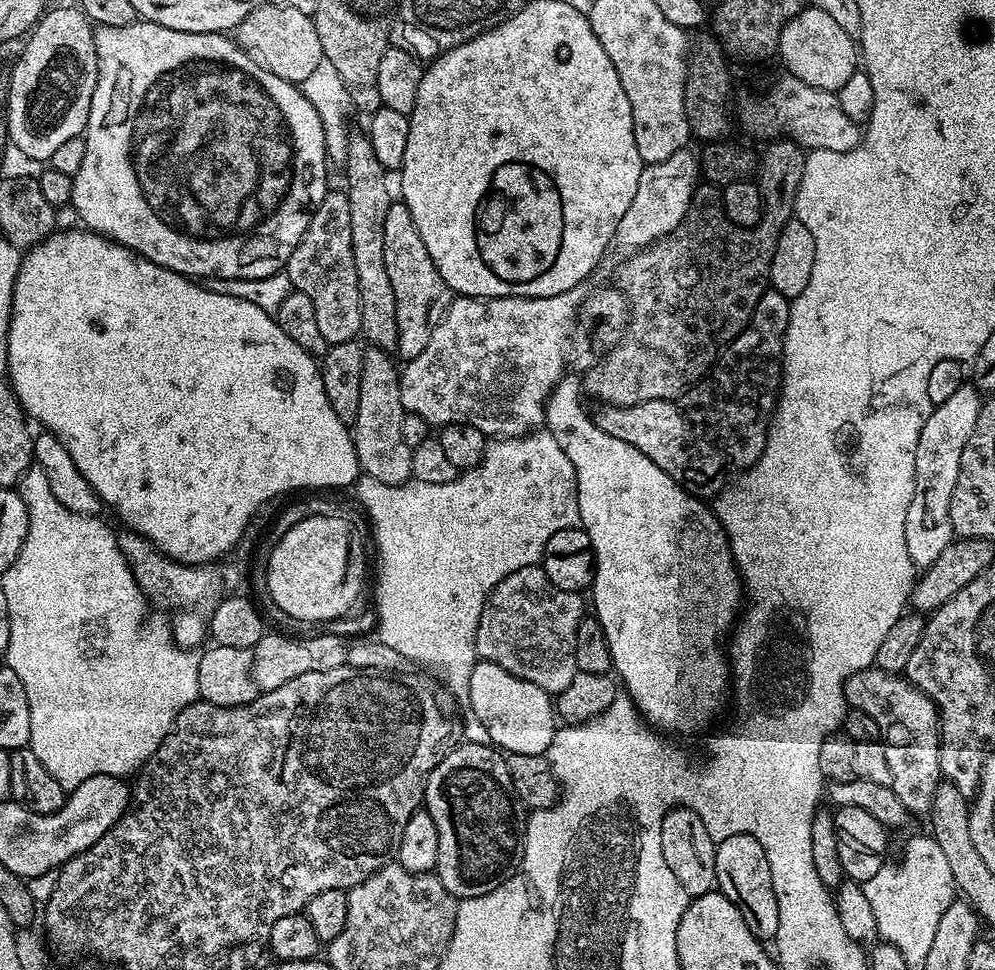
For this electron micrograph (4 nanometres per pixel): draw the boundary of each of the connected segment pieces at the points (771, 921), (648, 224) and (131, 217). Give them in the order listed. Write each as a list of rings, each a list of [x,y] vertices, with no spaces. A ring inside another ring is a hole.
[[[741,832],[721,840],[716,845],[714,866],[716,888],[726,899],[734,902],[746,926],[750,926],[750,934],[754,934],[761,942],[771,941],[778,930],[778,898],[770,874],[770,862],[766,862],[766,850],[762,850],[762,842]]]
[[[692,150],[670,154],[670,158],[666,158],[666,162],[645,164],[638,178],[638,190],[634,190],[634,202],[630,202],[630,210],[626,210],[626,214],[622,214],[616,227],[614,240],[617,245],[620,243],[621,250],[628,252],[627,254],[635,254],[645,248],[651,248],[657,240],[662,240],[672,233],[683,222],[684,217],[688,214],[688,209],[692,206],[692,198],[696,195],[699,176],[698,156]]]
[[[146,19],[130,26],[99,26],[95,29],[96,34],[96,89],[94,98],[90,102],[90,114],[88,115],[88,127],[83,133],[86,142],[86,155],[82,158],[82,166],[78,166],[75,176],[72,177],[72,203],[71,207],[76,208],[80,215],[79,223],[85,229],[97,232],[99,236],[113,240],[115,244],[129,248],[132,252],[144,256],[150,262],[154,262],[163,268],[169,268],[175,272],[180,272],[189,278],[219,278],[222,280],[245,280],[246,278],[266,278],[270,274],[281,271],[287,265],[290,254],[298,246],[298,242],[306,234],[308,227],[314,223],[312,211],[324,200],[324,195],[328,192],[328,166],[330,159],[324,141],[323,120],[318,116],[318,111],[312,109],[303,95],[298,94],[297,89],[288,80],[280,80],[278,74],[265,72],[262,66],[254,62],[244,53],[243,48],[236,43],[231,35],[222,32],[183,32],[182,30],[170,30],[166,26],[151,24]]]

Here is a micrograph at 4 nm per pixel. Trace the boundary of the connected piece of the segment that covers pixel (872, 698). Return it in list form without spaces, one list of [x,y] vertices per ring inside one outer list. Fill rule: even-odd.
[[[875,666],[864,667],[844,683],[844,702],[848,708],[862,710],[878,722],[886,763],[890,765],[892,789],[898,794],[898,802],[902,802],[913,817],[927,817],[932,811],[936,786],[942,778],[940,714],[936,711],[936,703],[909,684],[903,675],[883,672]]]

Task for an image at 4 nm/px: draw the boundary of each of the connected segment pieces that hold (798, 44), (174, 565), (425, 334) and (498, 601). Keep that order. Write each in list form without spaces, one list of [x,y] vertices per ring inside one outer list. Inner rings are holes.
[[[815,4],[803,8],[783,27],[777,44],[789,75],[798,77],[807,85],[827,92],[838,92],[846,84],[852,73],[858,70],[859,55],[855,39],[846,34],[842,26],[826,10]]]
[[[124,530],[124,533],[121,531],[116,541],[127,556],[128,563],[132,565],[136,581],[146,589],[147,595],[151,599],[153,596],[154,599],[160,600],[162,607],[176,611],[172,616],[171,639],[181,649],[199,649],[208,636],[208,620],[212,611],[220,603],[226,590],[221,569],[216,569],[212,564],[179,564],[177,560],[170,559],[159,548],[155,548],[151,540],[131,530]]]
[[[393,202],[390,210],[386,210],[384,252],[386,271],[394,286],[394,302],[398,302],[398,342],[395,351],[400,352],[401,361],[407,362],[418,358],[418,354],[426,350],[430,334],[434,334],[438,322],[448,310],[450,289],[442,274],[438,274],[438,266],[434,266],[434,258],[430,258],[426,242],[422,242],[422,234],[418,234],[418,226],[414,226],[414,218],[410,218],[410,210],[403,202]]]
[[[543,567],[514,570],[514,574],[498,582],[498,586],[492,589],[484,601],[476,631],[476,655],[480,660],[502,666],[502,670],[514,674],[519,680],[534,682],[534,686],[538,686],[543,692],[559,694],[566,690],[566,686],[570,686],[570,681],[577,672],[574,638],[578,638],[578,626],[586,615],[584,604],[586,608],[586,600],[581,593],[558,590],[558,586],[554,586],[554,582],[546,578]]]

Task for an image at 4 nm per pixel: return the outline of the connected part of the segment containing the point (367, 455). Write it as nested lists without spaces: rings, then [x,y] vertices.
[[[369,347],[365,351],[360,375],[358,418],[350,431],[361,473],[378,478],[378,482],[398,486],[412,480],[412,449],[408,447],[406,438],[402,438],[402,418],[406,413],[400,393],[400,372],[388,356],[387,351],[378,348]]]

